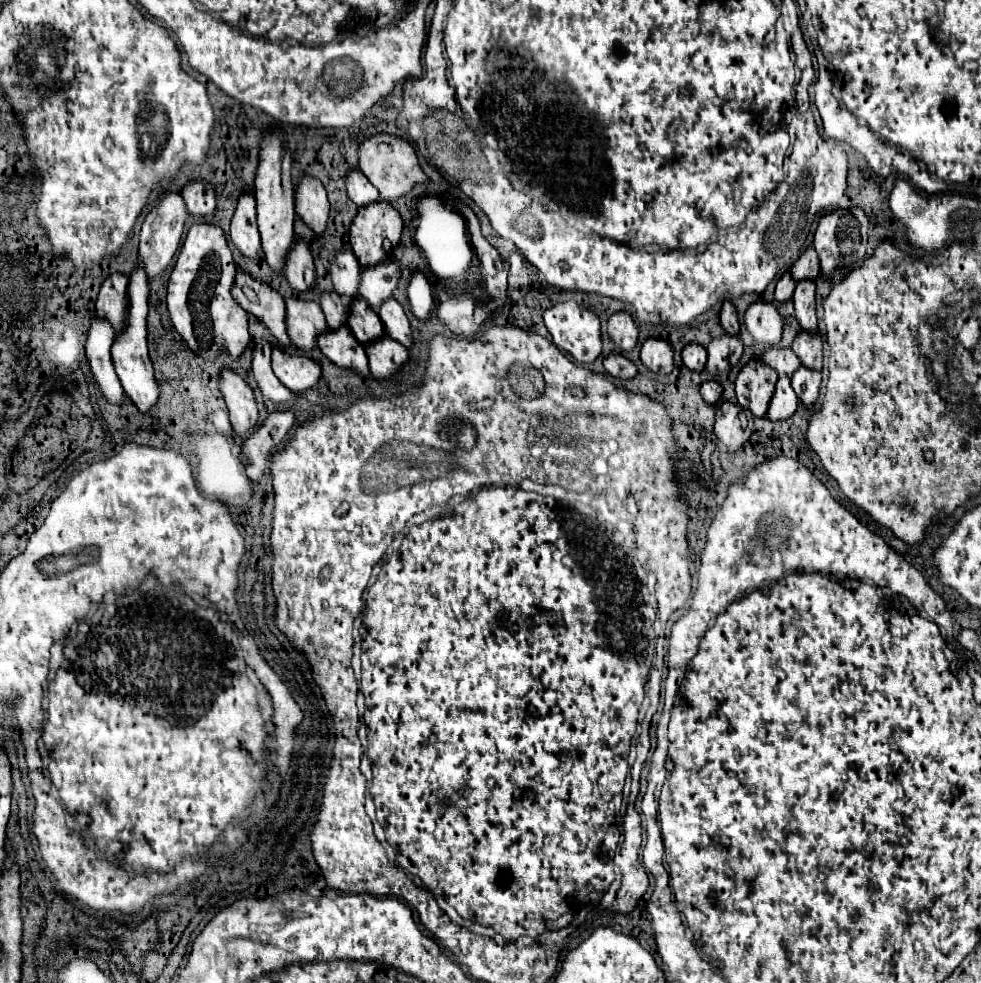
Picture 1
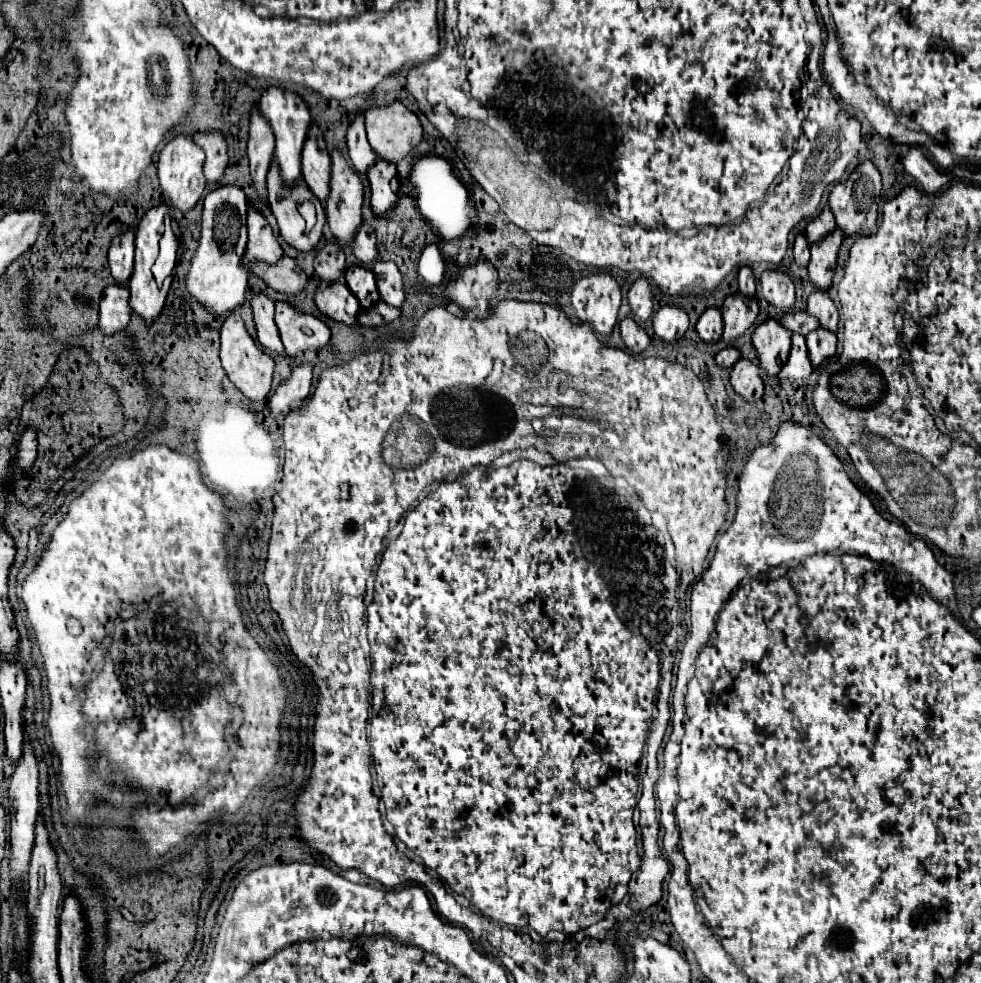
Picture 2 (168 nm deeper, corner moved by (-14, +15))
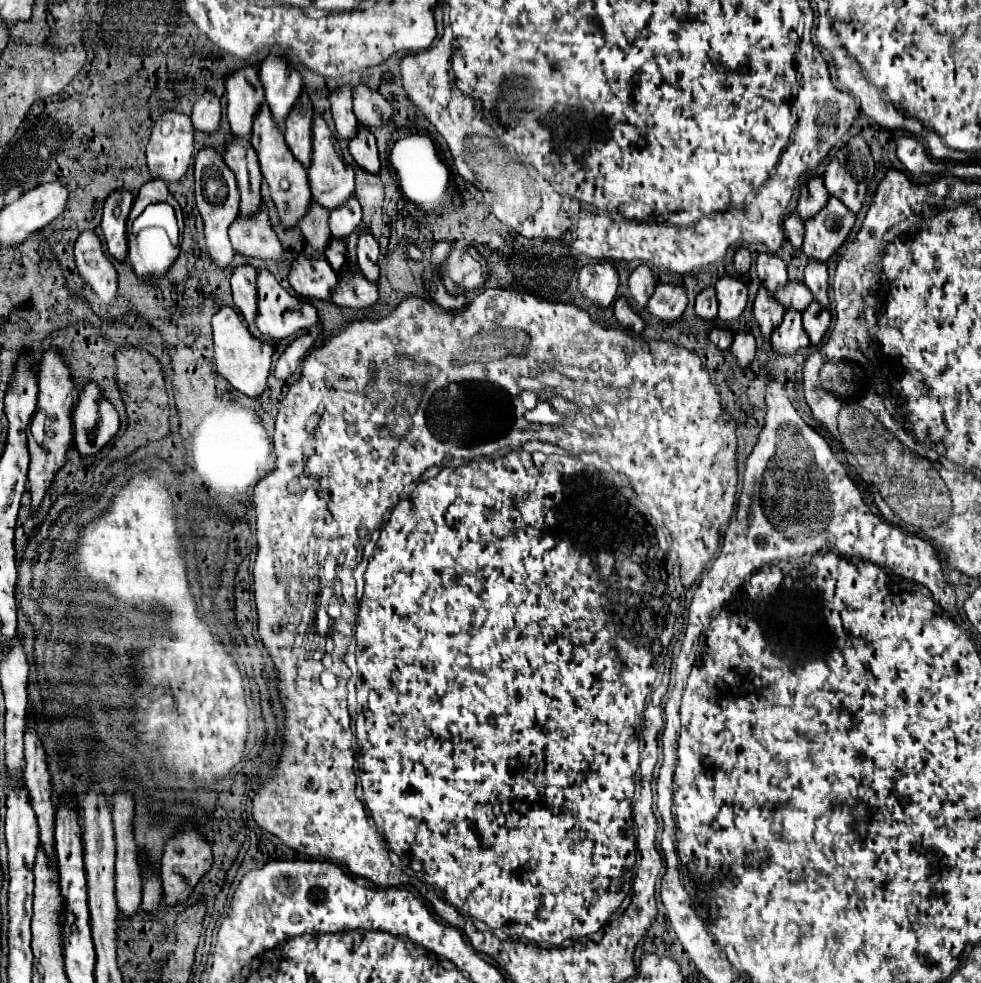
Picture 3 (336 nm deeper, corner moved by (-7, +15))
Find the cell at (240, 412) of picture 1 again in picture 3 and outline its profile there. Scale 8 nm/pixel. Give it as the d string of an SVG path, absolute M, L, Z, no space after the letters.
M222 307L216 315L213 315L212 334L214 359L216 359L216 365L218 365L218 373L224 379L228 379L234 385L234 389L242 391L244 395L258 397L264 391L270 369L272 369L274 347L256 339L232 307Z

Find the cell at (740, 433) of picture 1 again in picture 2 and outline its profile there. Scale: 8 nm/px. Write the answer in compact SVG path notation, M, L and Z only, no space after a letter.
M739 359L737 365L733 365L731 369L731 387L745 401L759 401L763 397L763 379L759 375L757 365L747 359Z

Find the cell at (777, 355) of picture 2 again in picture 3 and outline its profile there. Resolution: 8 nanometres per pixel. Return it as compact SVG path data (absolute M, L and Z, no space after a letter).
M762 285L754 301L754 317L760 323L760 331L766 339L770 339L770 333L774 331L776 325L780 325L780 319L784 317L784 307Z

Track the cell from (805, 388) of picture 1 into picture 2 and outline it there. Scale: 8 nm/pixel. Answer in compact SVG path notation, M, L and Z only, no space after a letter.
M817 329L813 333L809 333L805 337L807 341L807 349L809 349L809 357L811 357L811 365L817 369L823 361L827 361L829 357L835 355L837 349L837 337L831 331L825 329Z

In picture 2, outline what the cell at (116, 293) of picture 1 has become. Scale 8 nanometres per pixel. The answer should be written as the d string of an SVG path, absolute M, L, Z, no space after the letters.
M127 229L123 235L115 237L109 247L109 269L119 285L125 285L131 279L133 253L135 253L135 233Z

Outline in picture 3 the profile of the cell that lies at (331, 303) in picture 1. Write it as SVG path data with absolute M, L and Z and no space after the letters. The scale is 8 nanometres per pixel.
M312 201L312 207L308 207L306 217L300 219L300 229L306 237L306 241L318 251L324 251L328 241L332 239L330 229L328 229L328 211L320 209L320 205L316 205L316 201Z

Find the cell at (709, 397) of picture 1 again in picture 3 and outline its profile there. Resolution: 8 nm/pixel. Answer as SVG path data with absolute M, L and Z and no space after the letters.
M712 329L710 331L710 341L718 345L718 349L730 349L734 339L734 333L730 329Z

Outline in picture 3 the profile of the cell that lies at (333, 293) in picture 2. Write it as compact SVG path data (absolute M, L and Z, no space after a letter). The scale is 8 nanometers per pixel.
M298 253L290 263L288 281L298 295L330 299L330 291L336 287L338 279L336 271L330 269L326 259Z

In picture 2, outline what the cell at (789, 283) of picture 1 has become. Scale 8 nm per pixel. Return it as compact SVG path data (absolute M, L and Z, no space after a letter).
M799 235L799 237L795 239L793 257L795 257L795 263L797 263L799 267L807 267L807 265L809 265L809 243L807 243L805 235Z

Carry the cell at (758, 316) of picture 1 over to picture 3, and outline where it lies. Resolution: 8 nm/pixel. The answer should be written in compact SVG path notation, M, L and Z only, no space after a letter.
M760 253L756 259L756 271L760 277L760 283L770 289L772 293L784 285L788 281L788 273L786 273L786 263L772 255L772 253Z

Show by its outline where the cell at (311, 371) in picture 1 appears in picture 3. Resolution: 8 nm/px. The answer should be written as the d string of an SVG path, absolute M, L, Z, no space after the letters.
M258 269L258 279L256 279L256 291L258 291L258 313L256 313L256 327L260 329L260 333L270 335L274 339L284 339L288 335L298 333L300 329L312 327L318 323L318 315L316 309L308 303L298 299L296 295L288 293L278 281L276 277L268 271L268 269Z

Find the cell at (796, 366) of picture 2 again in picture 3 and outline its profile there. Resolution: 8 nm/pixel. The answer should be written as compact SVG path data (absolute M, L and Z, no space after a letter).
M786 309L782 323L772 331L770 343L778 355L790 355L802 347L810 345L810 339L802 327L802 313L796 309Z

